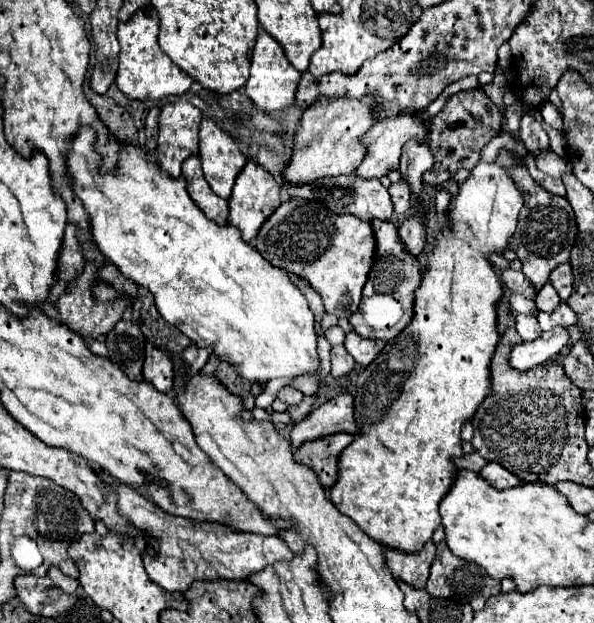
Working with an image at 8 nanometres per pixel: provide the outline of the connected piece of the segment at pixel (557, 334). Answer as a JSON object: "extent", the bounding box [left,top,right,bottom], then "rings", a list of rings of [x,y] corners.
{"extent":[508,327,568,371],"rings":[[[554,327],[552,331],[542,333],[532,343],[518,343],[510,351],[508,363],[510,363],[510,367],[514,367],[518,371],[528,371],[528,369],[544,363],[546,359],[558,355],[566,343],[568,343],[568,331],[562,327]]]}

